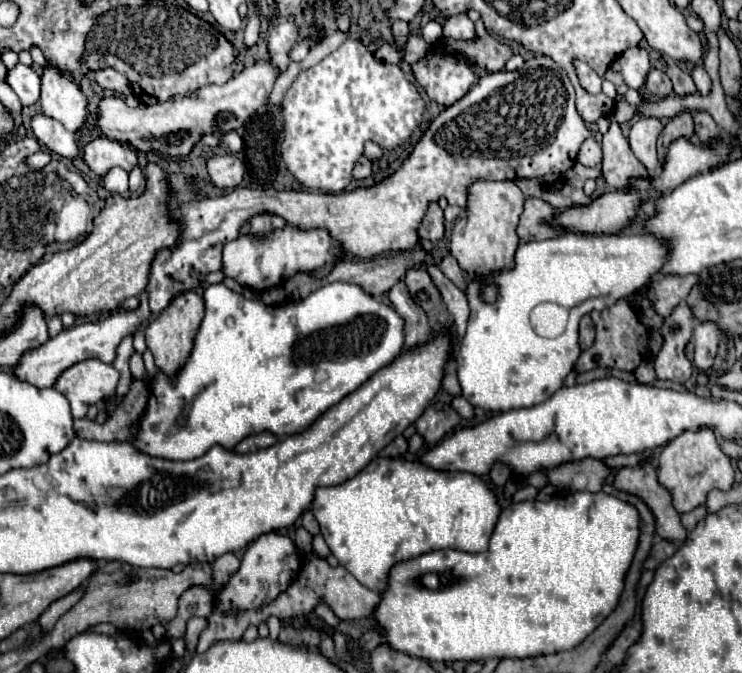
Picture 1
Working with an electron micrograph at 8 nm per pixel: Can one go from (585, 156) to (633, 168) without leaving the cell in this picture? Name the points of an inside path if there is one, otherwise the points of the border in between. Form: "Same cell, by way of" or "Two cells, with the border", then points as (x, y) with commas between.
Two cells, with the border (599, 138), (603, 152), (603, 162), (601, 163), (600, 167)

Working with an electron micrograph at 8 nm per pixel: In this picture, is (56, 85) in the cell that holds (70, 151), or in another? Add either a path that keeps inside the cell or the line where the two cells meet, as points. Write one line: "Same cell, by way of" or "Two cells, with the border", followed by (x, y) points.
Two cells, with the border (41, 113), (52, 118), (52, 120), (60, 122), (68, 132), (78, 135)

